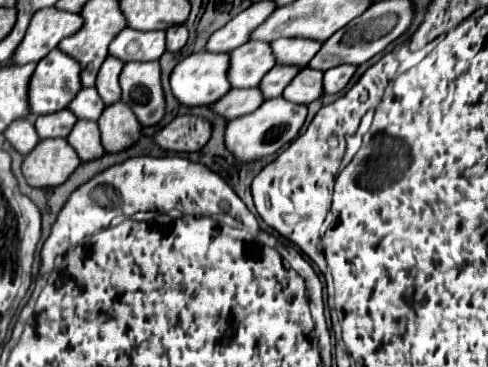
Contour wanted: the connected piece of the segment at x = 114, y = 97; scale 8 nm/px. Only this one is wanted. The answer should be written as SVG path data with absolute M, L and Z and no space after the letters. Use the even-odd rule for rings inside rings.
M108 55L98 71L96 77L96 91L102 97L102 101L108 103L116 103L120 99L120 87L118 87L118 75L122 71L122 61L114 59L112 55Z

